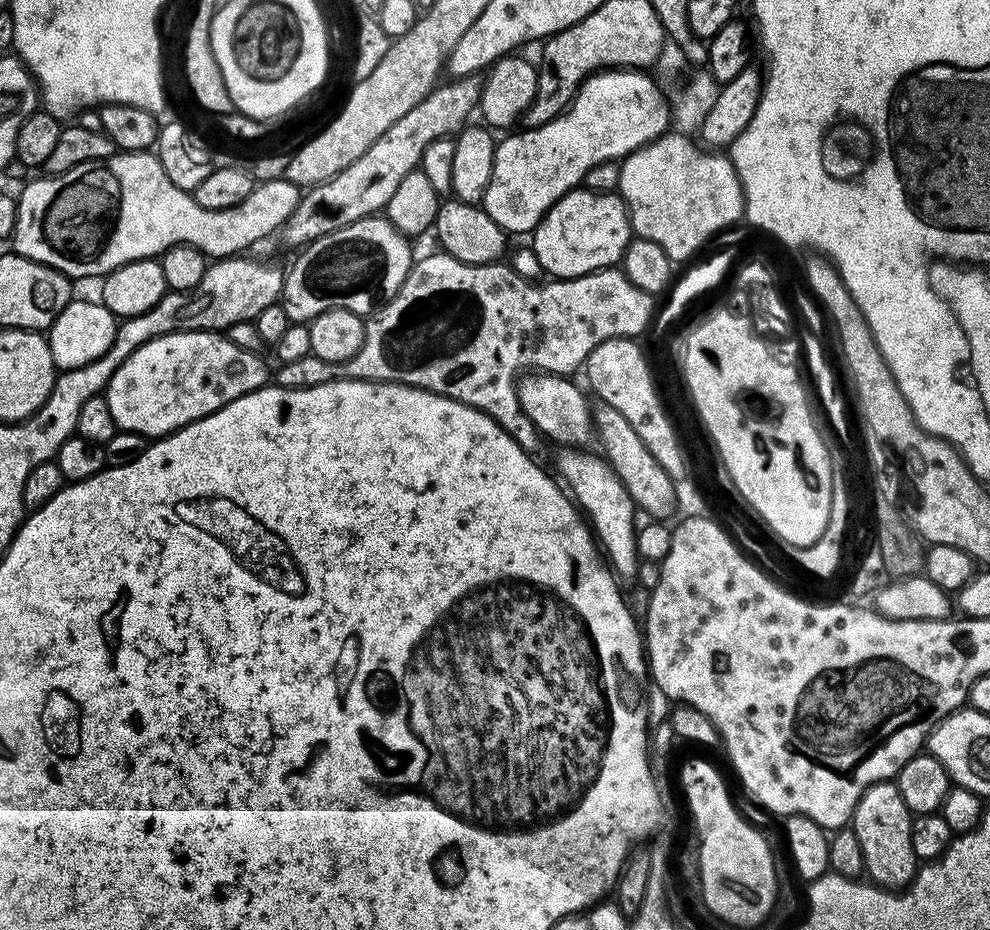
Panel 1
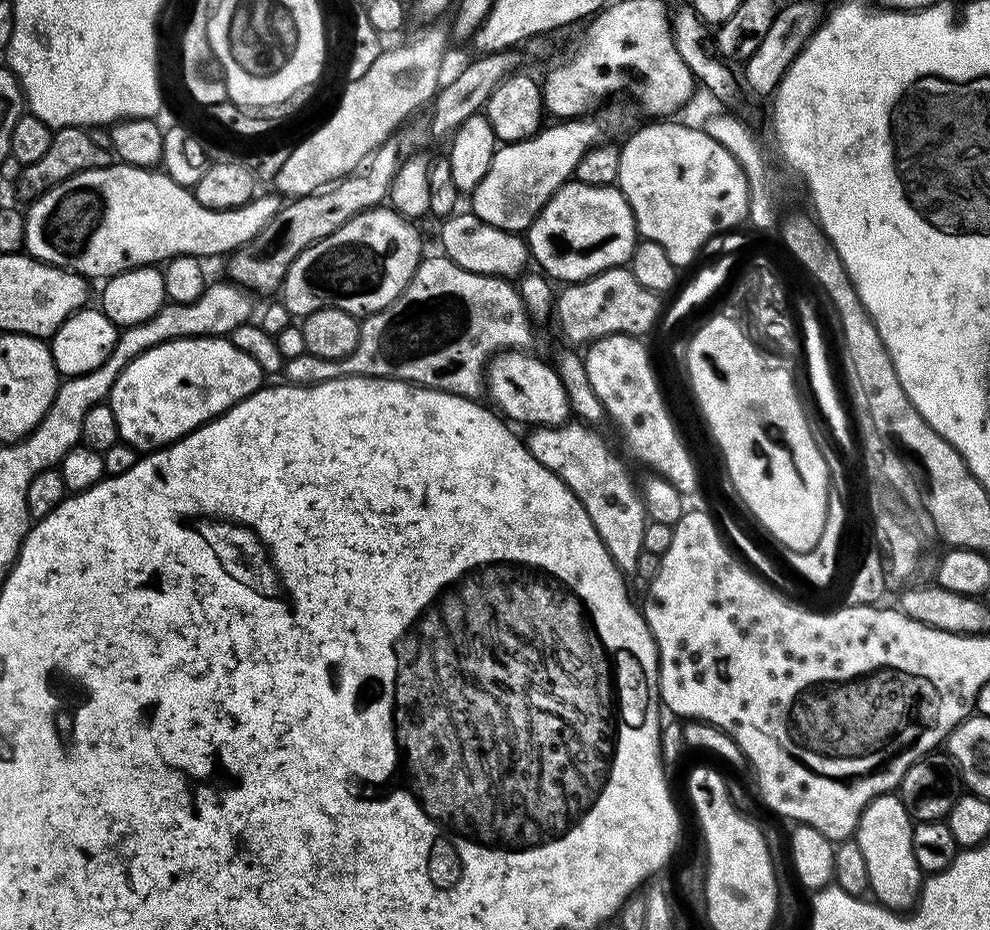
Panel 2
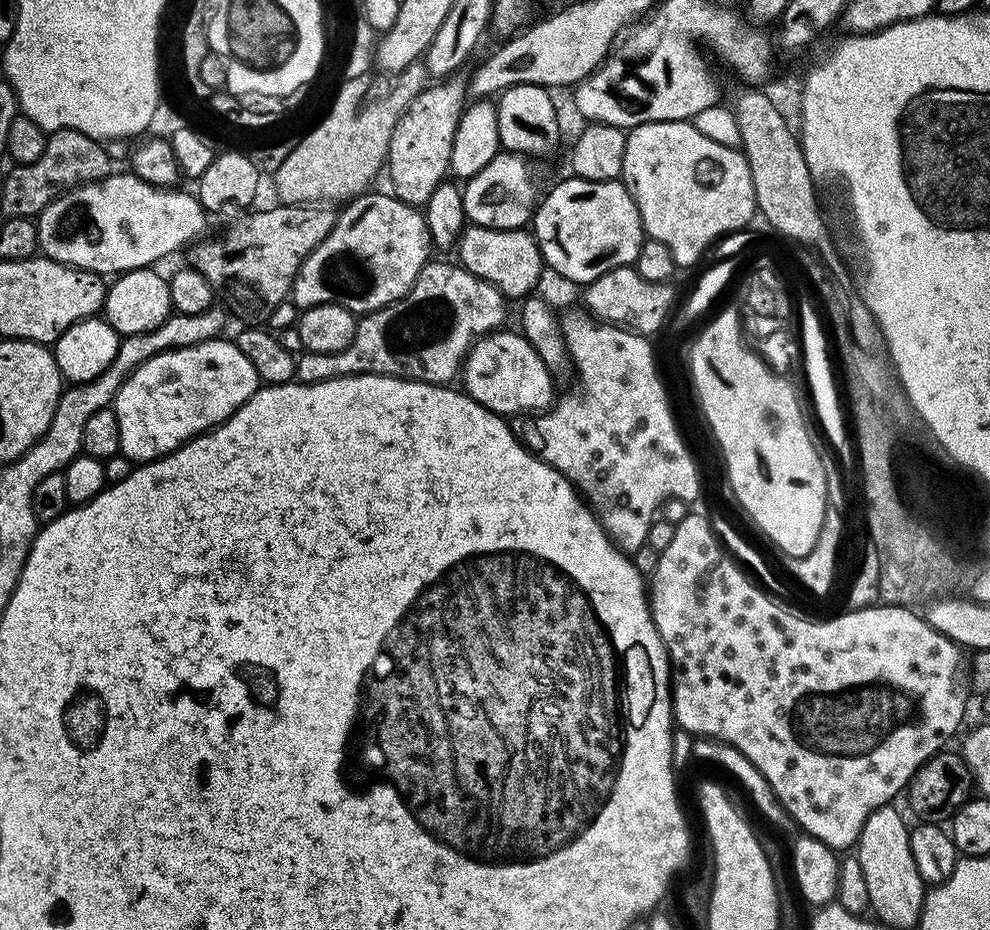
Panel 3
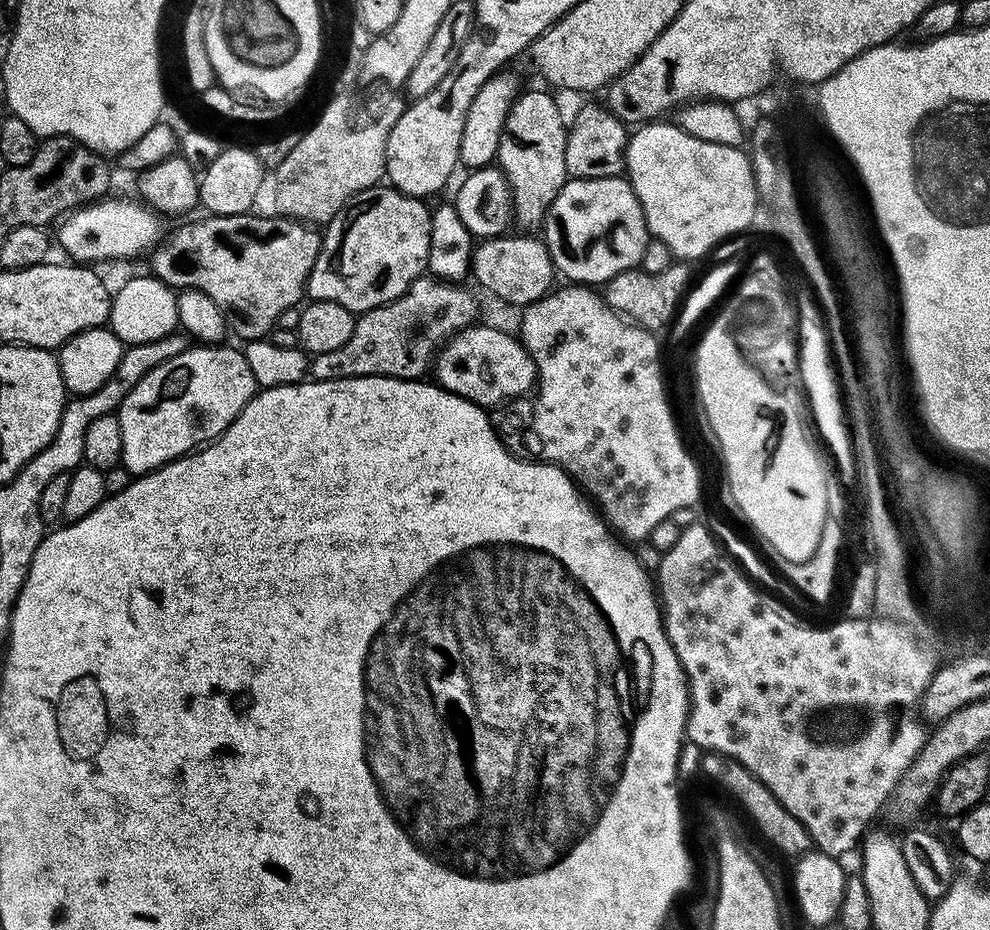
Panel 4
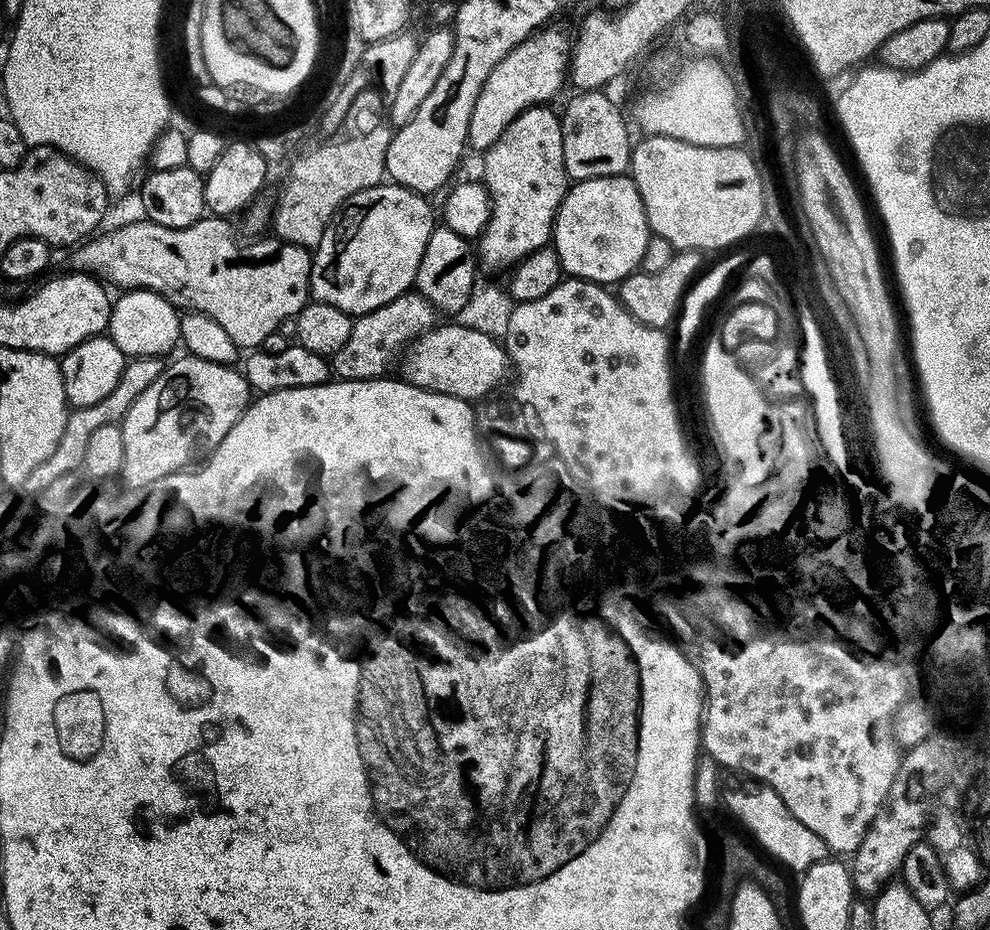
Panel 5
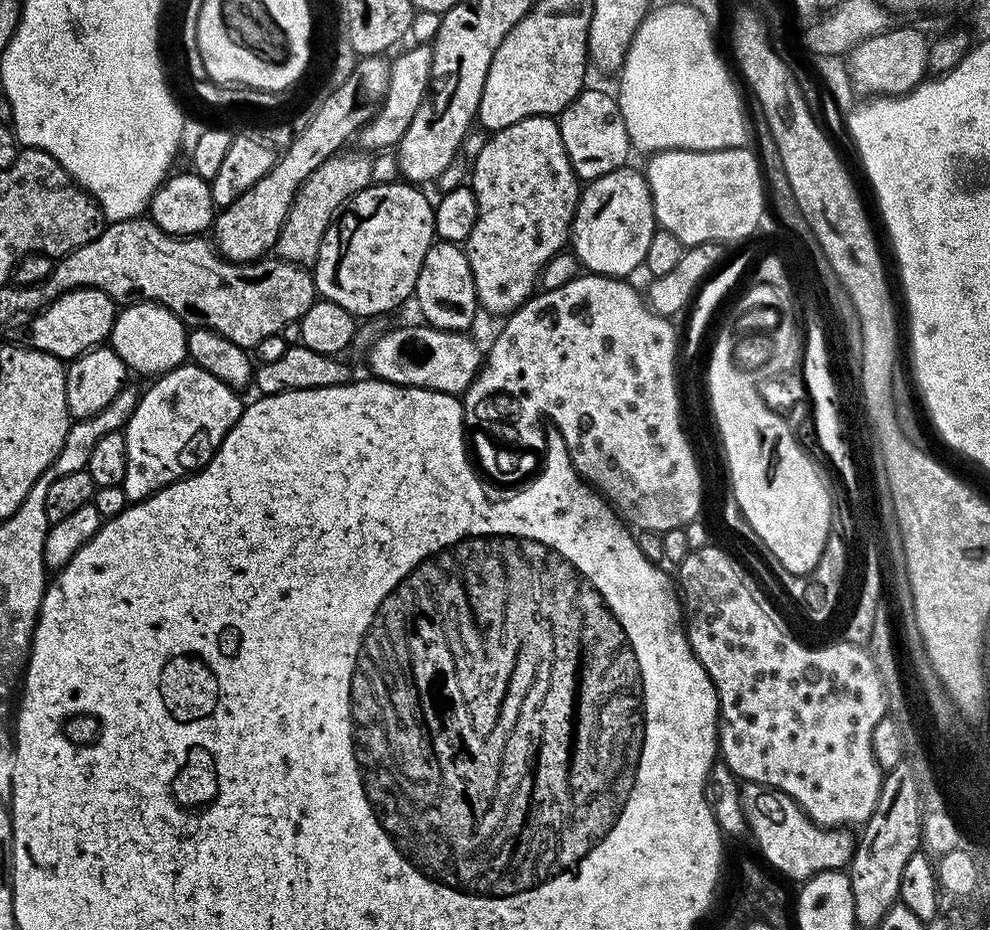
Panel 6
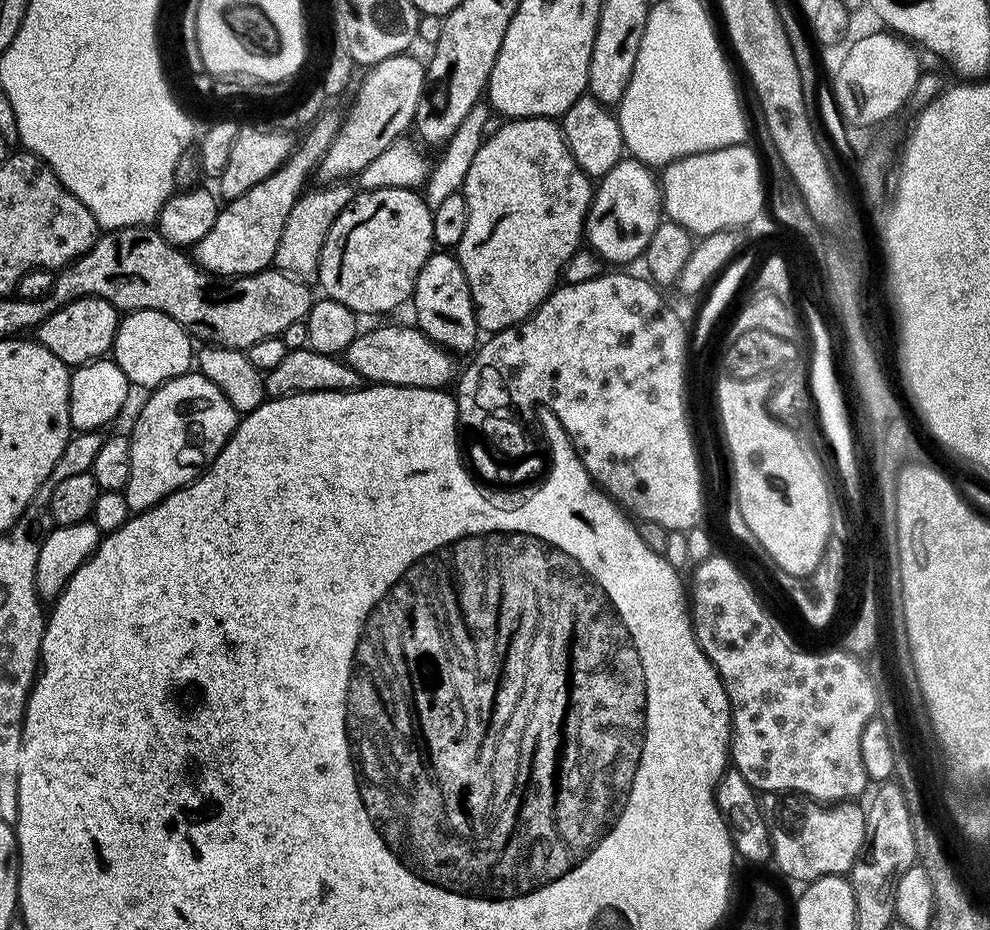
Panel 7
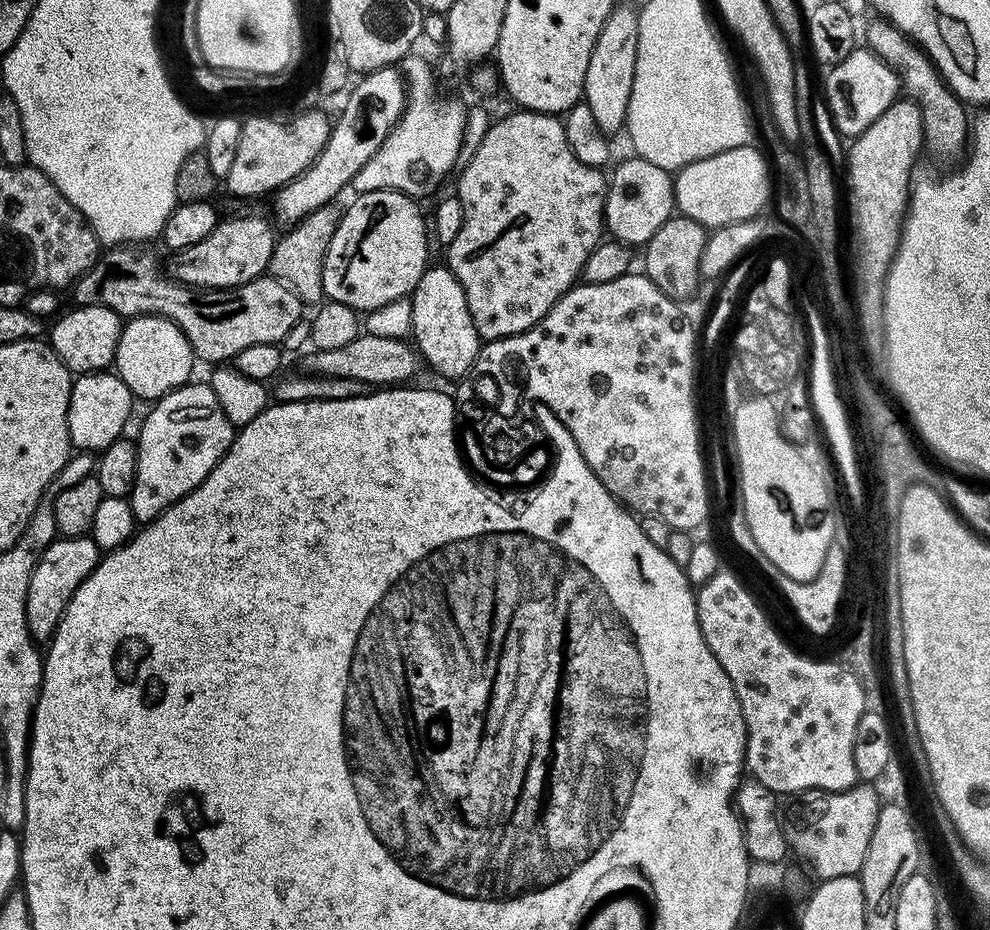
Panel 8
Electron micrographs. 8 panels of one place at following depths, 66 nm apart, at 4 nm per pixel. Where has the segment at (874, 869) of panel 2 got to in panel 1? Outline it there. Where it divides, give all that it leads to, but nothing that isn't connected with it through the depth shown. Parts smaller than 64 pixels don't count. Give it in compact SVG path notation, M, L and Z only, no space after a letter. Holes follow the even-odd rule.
M894 782L875 784L866 790L866 794L862 794L850 827L858 838L864 859L863 871L871 883L889 890L903 890L916 877L918 861L914 846L910 843L912 817Z

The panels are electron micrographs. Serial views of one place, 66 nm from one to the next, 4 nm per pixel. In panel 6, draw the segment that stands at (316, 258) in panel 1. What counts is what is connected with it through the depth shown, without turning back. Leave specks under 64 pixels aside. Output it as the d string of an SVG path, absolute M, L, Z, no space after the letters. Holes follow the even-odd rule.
M372 182L354 194L340 209L325 232L321 250L314 265L317 293L330 302L338 302L357 318L372 318L392 312L416 290L422 258L437 239L436 213L433 201L423 196L419 187L408 182Z

